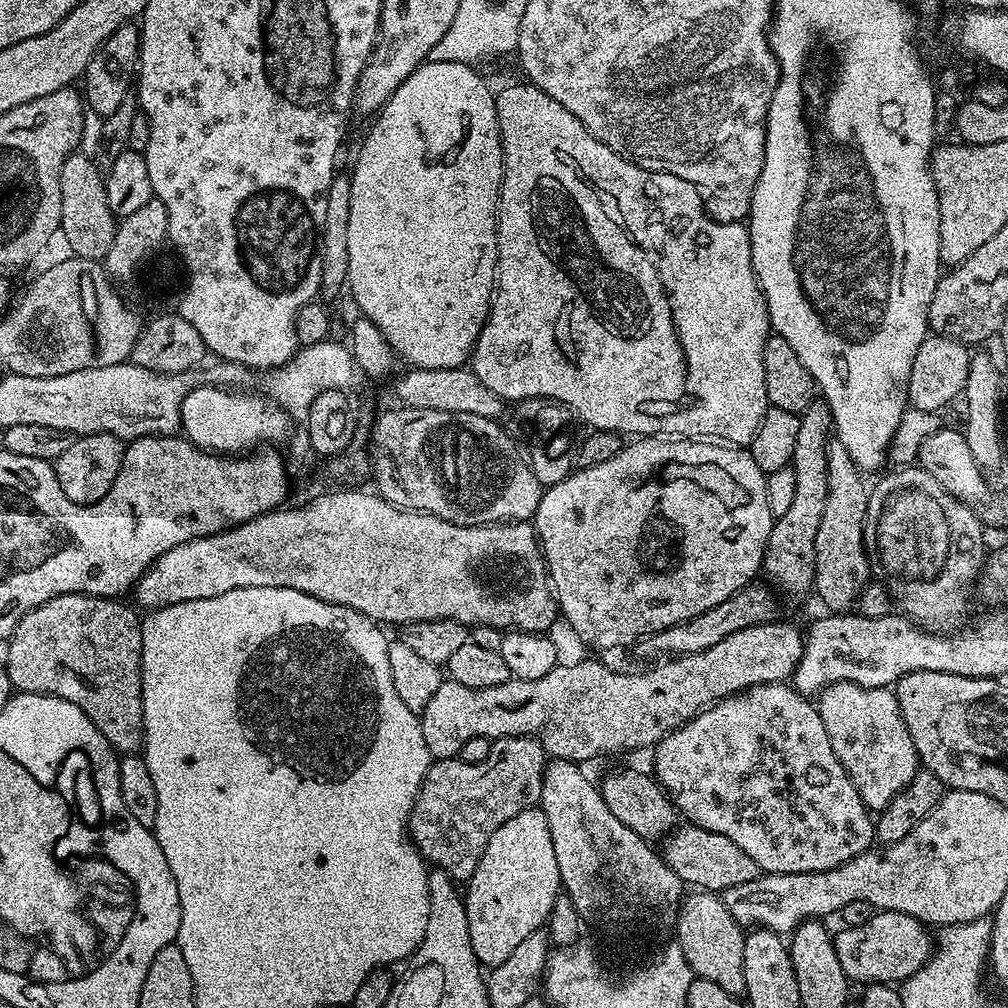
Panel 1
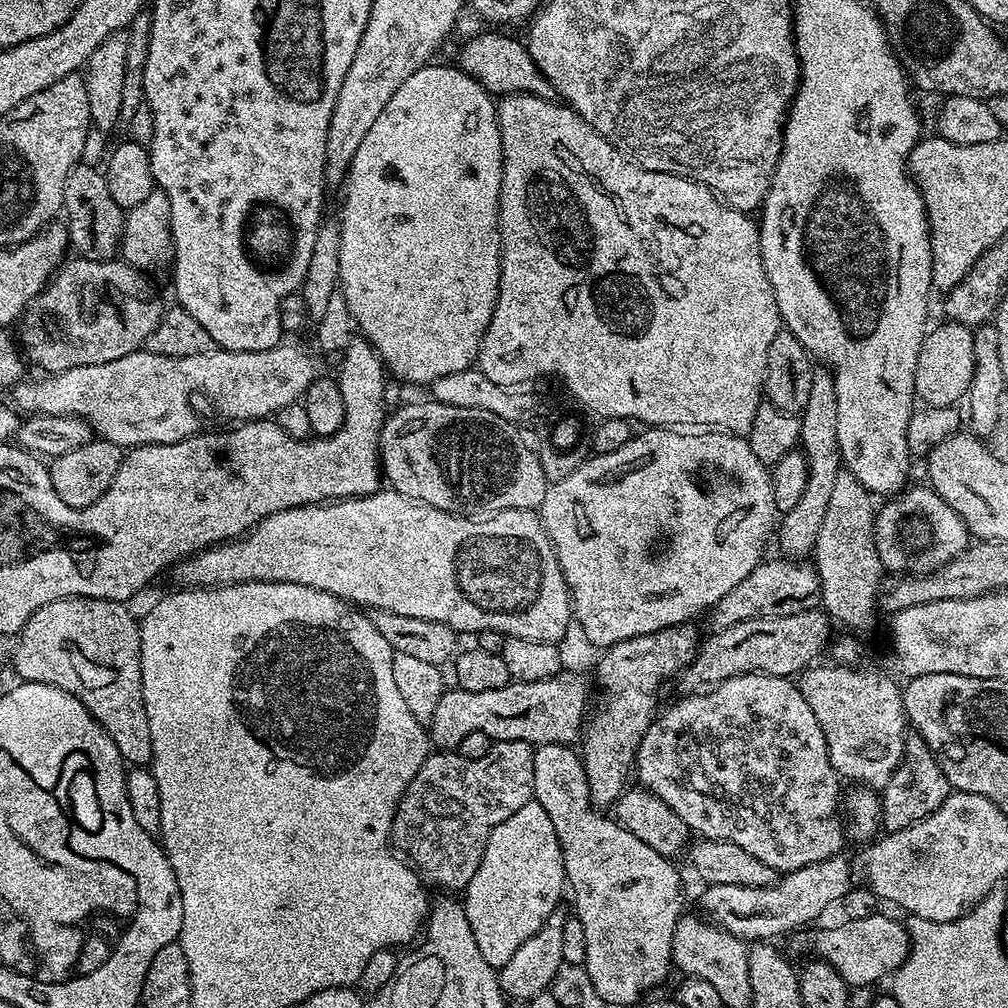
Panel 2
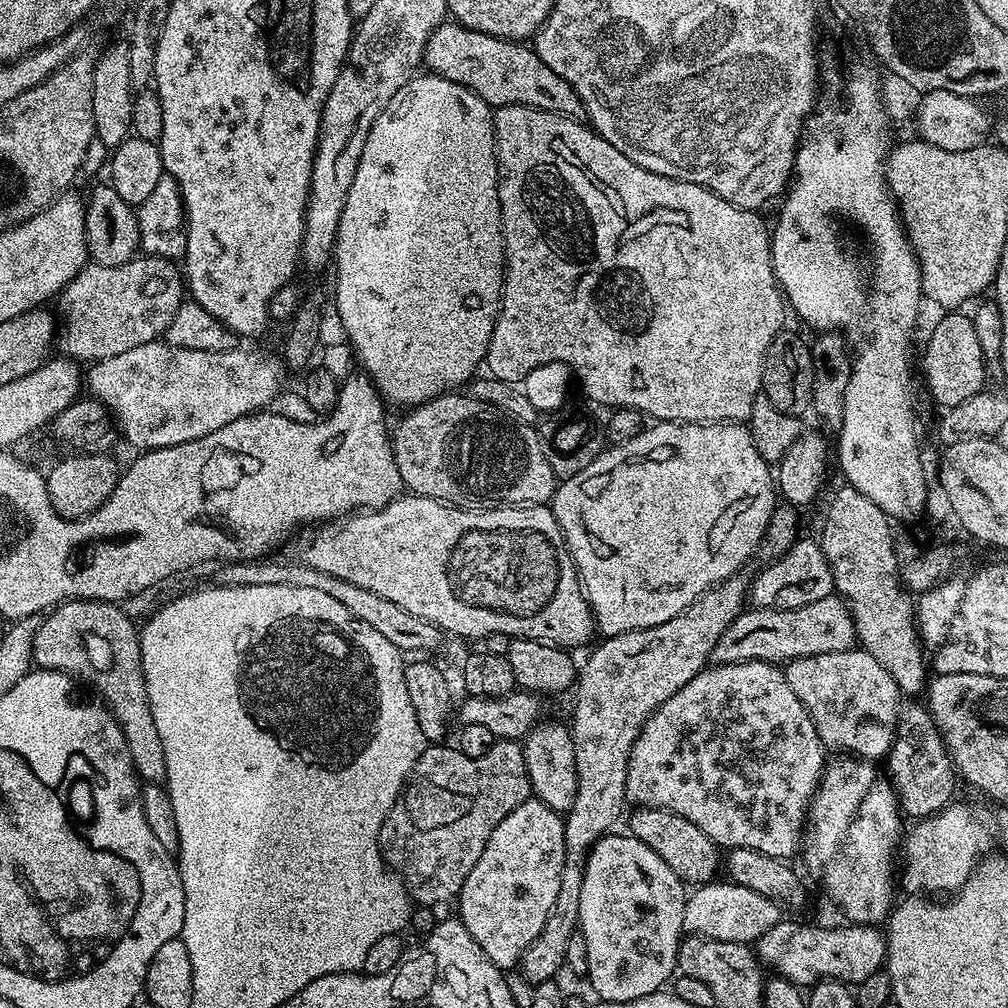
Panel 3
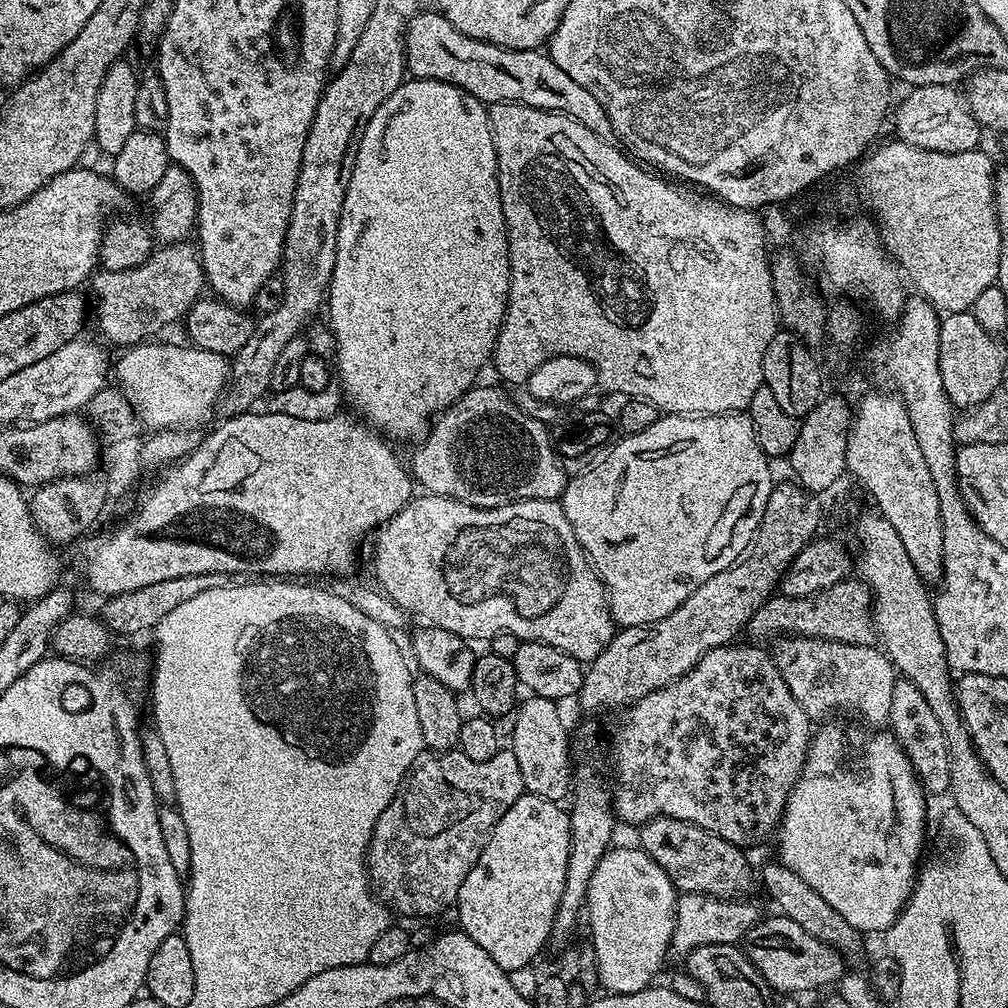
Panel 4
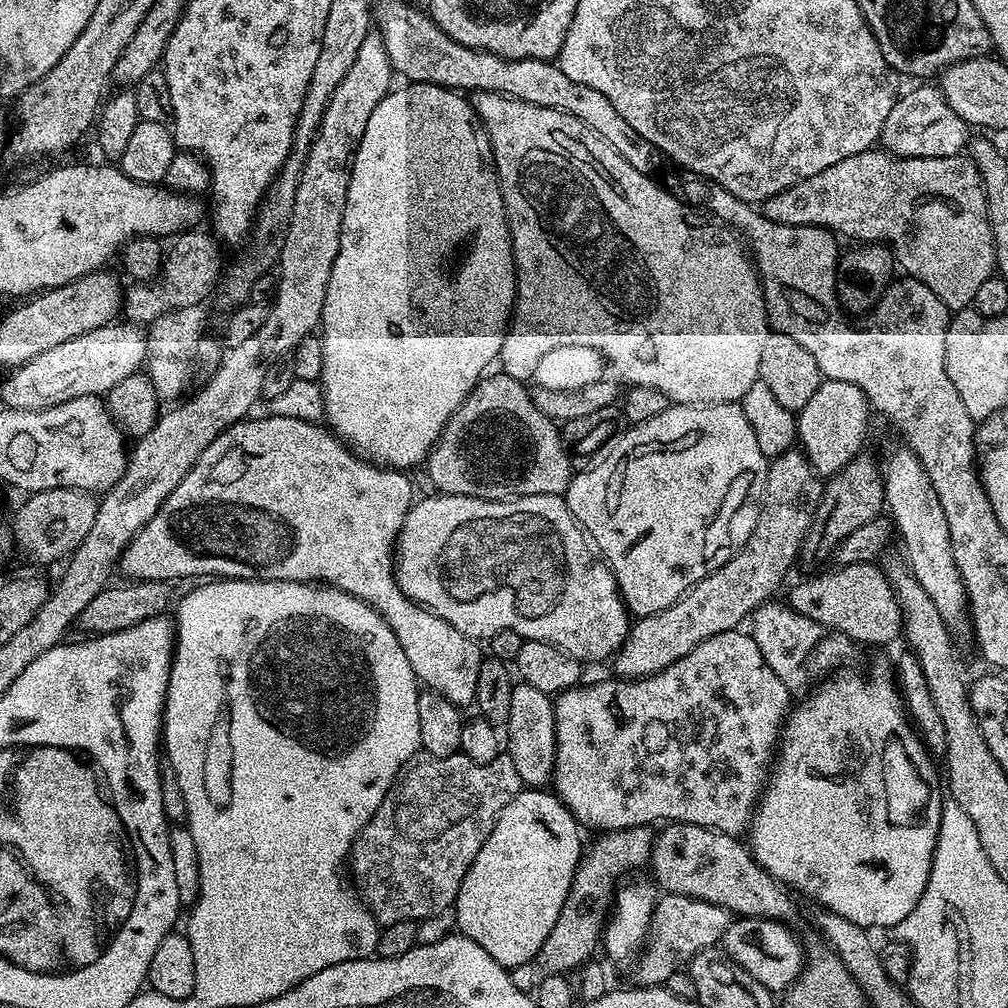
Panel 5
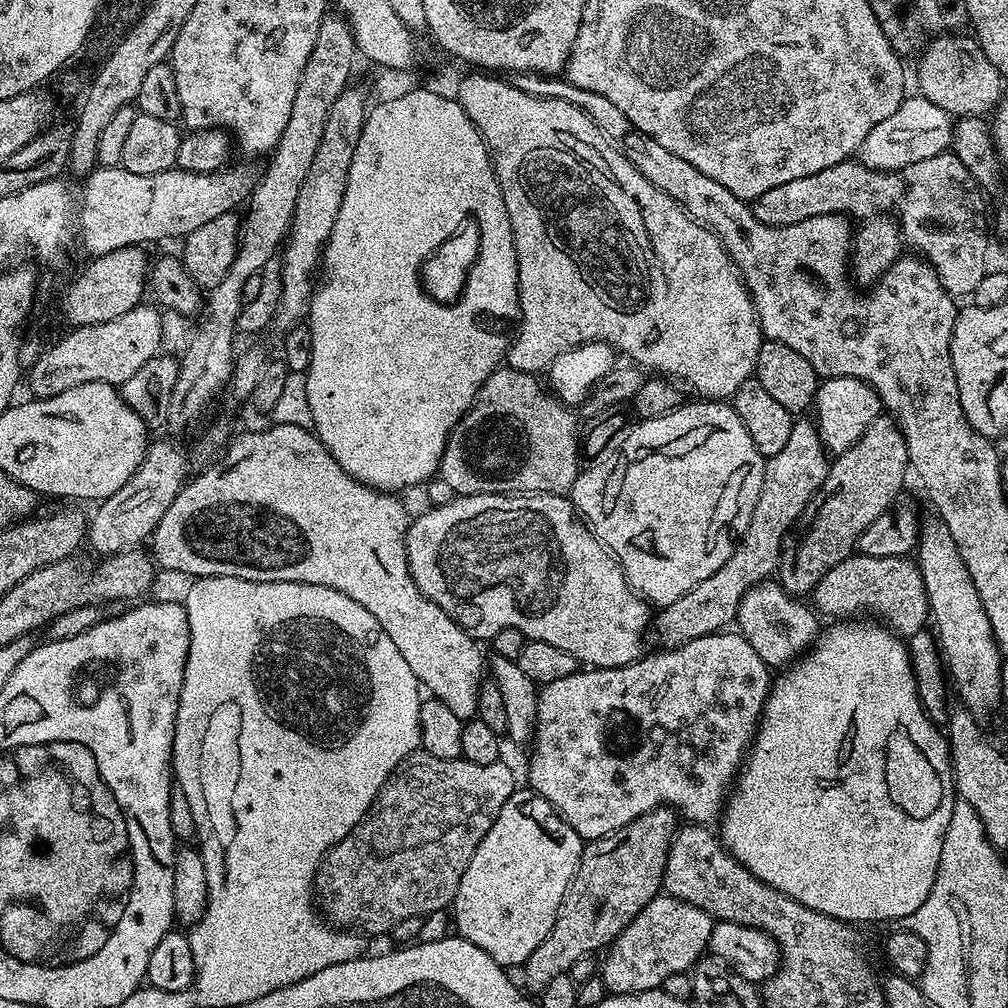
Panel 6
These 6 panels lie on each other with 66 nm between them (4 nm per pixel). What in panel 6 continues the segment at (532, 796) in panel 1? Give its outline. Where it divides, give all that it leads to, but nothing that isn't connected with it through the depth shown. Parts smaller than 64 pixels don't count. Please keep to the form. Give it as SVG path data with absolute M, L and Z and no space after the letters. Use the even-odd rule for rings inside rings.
M423 750L411 752L392 771L391 778L384 783L383 790L377 794L376 800L372 803L372 809L362 818L362 822L358 822L358 826L354 826L354 830L350 830L350 834L346 834L346 838L342 838L342 842L338 842L333 846L325 854L324 861L320 863L320 869L316 871L314 892L318 897L318 904L322 912L322 907L324 907L325 913L323 912L323 915L325 917L328 915L329 918L327 917L327 919L333 925L344 930L359 930L361 933L384 932L384 934L388 934L391 933L392 928L396 927L398 922L405 921L406 918L415 915L428 918L431 917L431 912L440 912L443 908L447 909L456 898L458 882L462 882L462 874L466 874L466 866L470 866L470 858L474 858L474 850L478 850L478 842L482 842L482 838L486 838L486 830L490 830L490 826L494 826L494 818L498 818L498 810L502 810L502 806L506 806L506 798L510 798L510 794L517 791L517 788L516 776L512 773L512 768L507 762L491 764L490 766L478 766L474 762L463 758L443 760L442 758L434 758L429 752Z

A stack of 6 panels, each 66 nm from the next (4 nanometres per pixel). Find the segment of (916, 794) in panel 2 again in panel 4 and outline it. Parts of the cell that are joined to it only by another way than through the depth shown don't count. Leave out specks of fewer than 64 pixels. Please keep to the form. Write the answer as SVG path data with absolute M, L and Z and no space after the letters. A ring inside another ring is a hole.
M898 678L894 682L892 705L888 715L887 727L896 741L904 747L909 762L916 772L916 779L924 786L925 793L947 793L950 788L950 750L946 734L942 734L942 722L934 715L934 710L922 696L922 690L914 686L907 678Z

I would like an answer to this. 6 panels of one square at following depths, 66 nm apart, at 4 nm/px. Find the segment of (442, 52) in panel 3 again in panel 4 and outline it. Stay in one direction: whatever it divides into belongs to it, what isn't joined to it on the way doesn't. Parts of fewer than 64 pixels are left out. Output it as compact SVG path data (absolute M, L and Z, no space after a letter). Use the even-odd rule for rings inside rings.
M428 10L408 19L408 26L404 29L404 58L407 71L417 80L453 84L486 106L521 104L547 112L560 112L582 122L582 126L586 126L590 134L598 134L598 138L609 142L617 139L598 98L594 98L586 86L578 86L578 82L574 82L566 70L561 70L547 51L535 48L514 50L470 38L454 30L439 10Z

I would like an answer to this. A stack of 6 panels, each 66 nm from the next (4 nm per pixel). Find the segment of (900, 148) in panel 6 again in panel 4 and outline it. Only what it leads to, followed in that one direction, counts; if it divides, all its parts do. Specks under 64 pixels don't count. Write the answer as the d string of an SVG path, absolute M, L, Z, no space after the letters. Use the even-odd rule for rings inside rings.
M935 84L934 86L913 87L912 92L900 104L900 113L896 116L895 135L906 141L910 146L918 146L922 150L938 150L946 154L958 154L959 152L974 152L981 147L980 135L982 129L974 118L974 114L968 110L968 105L961 93L955 87L947 84Z

